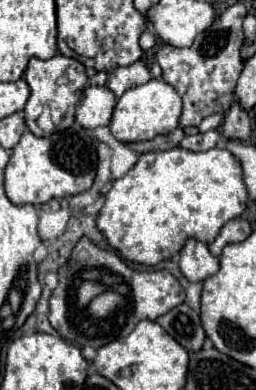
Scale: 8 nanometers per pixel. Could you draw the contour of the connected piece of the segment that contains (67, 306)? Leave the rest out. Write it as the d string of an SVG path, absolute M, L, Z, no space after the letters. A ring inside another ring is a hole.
M86 237L76 243L76 247L72 249L70 261L64 267L60 267L58 277L60 277L60 283L52 291L52 297L50 297L50 325L66 341L70 341L78 347L90 345L90 347L98 349L98 347L110 343L112 339L130 335L134 331L134 327L138 325L138 321L142 321L142 319L156 321L160 315L164 315L166 311L178 307L186 301L186 291L182 289L182 285L174 279L174 275L170 271L164 271L164 269L162 271L134 271L122 261L122 257L118 253L102 251ZM82 281L98 281L98 283L106 285L110 291L116 291L118 295L122 295L126 303L116 307L110 315L94 317L94 315L90 315L88 307L84 307L84 309L78 307L78 287Z

